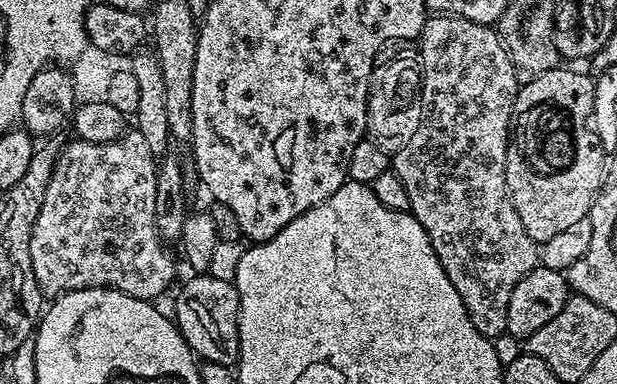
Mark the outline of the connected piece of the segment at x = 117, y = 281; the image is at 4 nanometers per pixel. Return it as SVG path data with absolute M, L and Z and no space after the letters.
M136 128L130 129L120 138L111 140L107 144L91 144L73 140L70 146L68 143L62 149L61 155L57 158L55 172L51 176L51 184L47 184L47 196L43 196L43 208L39 208L39 220L35 220L35 228L31 232L31 268L35 268L35 280L39 284L42 295L56 296L72 290L109 286L127 296L135 296L145 302L153 302L172 284L173 273L176 272L177 266L173 263L172 256L165 251L166 243L158 234L155 224L155 180L158 165L158 159L151 152L151 148L147 148L147 140L143 140L143 136Z

